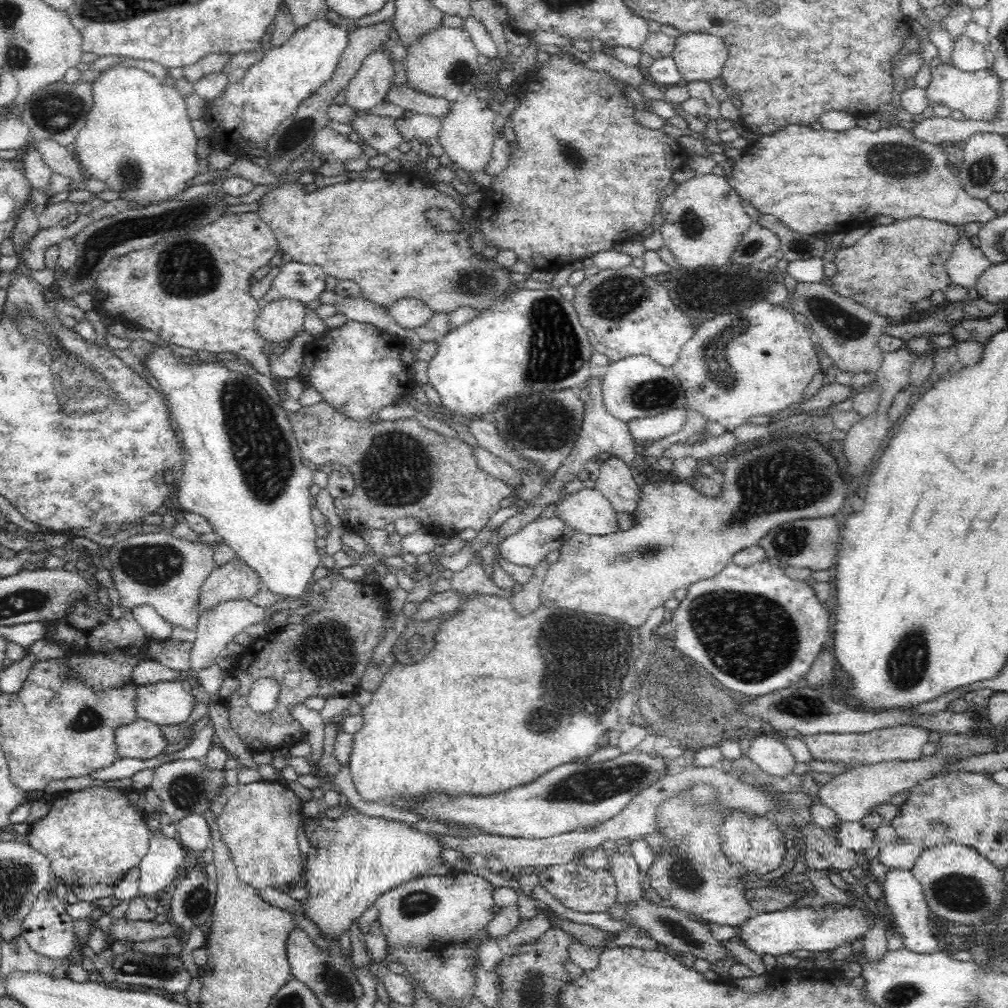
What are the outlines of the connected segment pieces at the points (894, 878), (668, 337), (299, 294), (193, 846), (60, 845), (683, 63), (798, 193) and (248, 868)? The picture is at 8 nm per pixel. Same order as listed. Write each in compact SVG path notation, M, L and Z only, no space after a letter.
M887 869L882 886L882 901L889 914L895 918L894 928L902 937L903 946L916 954L932 954L937 951L936 938L930 934L929 915L931 912L924 900L922 885L914 877L910 869Z
M624 266L618 270L609 268L600 270L599 273L586 277L581 284L575 286L574 293L574 308L577 310L579 321L588 333L594 352L608 356L610 363L628 356L646 355L662 366L671 367L678 358L683 343L696 331L692 320L674 306L668 296L668 290L636 266Z
M294 260L283 263L267 294L257 304L262 307L266 303L281 299L308 304L320 299L326 288L326 276L318 265L296 264Z
M189 814L176 824L180 844L196 858L210 844L210 829L202 814Z
M92 786L57 794L50 811L30 826L28 844L50 861L50 870L56 881L69 888L88 884L114 886L130 868L138 867L140 860L148 852L151 830L146 825L146 819L130 805L127 792L128 790L114 787Z
M686 33L675 40L671 57L683 83L710 83L720 79L729 52L722 37L708 33Z
M904 124L890 128L881 127L875 132L868 131L859 126L849 128L844 132L834 132L825 128L815 130L809 126L786 125L776 130L772 135L763 135L760 140L749 144L743 150L742 158L732 166L732 175L727 181L732 189L736 190L741 201L746 200L746 202L750 202L761 214L772 215L784 223L788 229L807 235L825 236L833 233L840 234L840 230L844 230L844 226L848 226L850 222L860 222L862 224L864 220L874 220L876 216L890 216L895 221L919 216L920 218L928 218L958 226L960 224L968 224L968 222L984 224L998 215L1002 215L1002 211L994 210L986 201L974 198L963 189L956 169L951 168L948 162L945 146L941 147L916 139L912 131L909 130L908 125Z
M276 781L237 785L216 818L240 880L256 889L287 889L303 882L304 858L298 849L298 826L302 801Z

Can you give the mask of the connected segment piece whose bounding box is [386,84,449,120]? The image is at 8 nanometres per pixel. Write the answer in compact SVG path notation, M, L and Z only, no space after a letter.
M391 85L391 90L387 93L386 101L397 104L405 111L435 116L442 120L442 116L447 112L447 102L444 98L430 96L422 93L410 85Z

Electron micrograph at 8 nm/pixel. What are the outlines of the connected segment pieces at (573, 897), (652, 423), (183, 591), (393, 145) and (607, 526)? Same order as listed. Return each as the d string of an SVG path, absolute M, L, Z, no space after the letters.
M568 862L548 866L538 875L538 883L544 886L558 902L564 904L566 908L572 908L574 912L584 912L584 914L606 912L617 899L617 886L610 870L592 870L582 863Z
M672 408L648 418L637 418L627 422L630 436L636 442L651 443L653 440L670 436L686 424L687 409Z
M137 534L116 542L108 551L114 570L112 579L122 601L122 608L149 604L156 613L174 626L197 628L199 590L215 570L214 551L206 543L175 538L168 534Z
M359 111L351 125L354 132L359 132L364 138L364 144L374 155L388 155L392 150L402 147L402 135L396 127L396 119L380 115L365 115Z
M582 490L564 495L556 503L555 517L575 533L605 536L620 531L611 503L598 490Z

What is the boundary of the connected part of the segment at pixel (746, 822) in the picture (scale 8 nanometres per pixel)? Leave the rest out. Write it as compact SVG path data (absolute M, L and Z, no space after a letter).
M732 814L730 818L726 818L726 824L720 835L722 835L724 851L730 855L730 859L741 861L750 871L758 875L776 871L782 865L784 857L790 852L784 831L774 826L768 816L753 818L747 814Z

